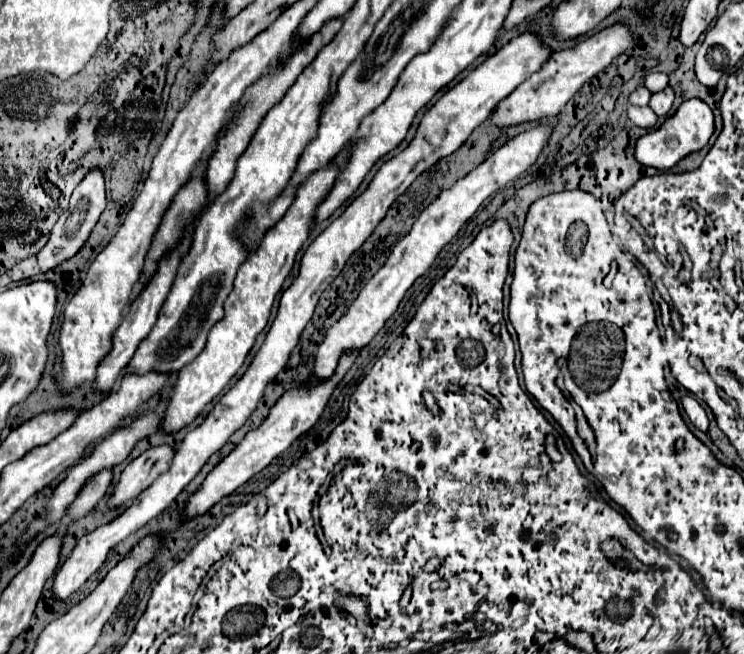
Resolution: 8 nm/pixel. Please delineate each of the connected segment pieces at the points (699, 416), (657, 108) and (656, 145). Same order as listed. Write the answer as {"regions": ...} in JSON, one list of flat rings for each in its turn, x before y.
{"regions":[[[683,397,683,409,685,409,685,413,687,413,687,417,691,419,691,423,699,429,699,431,707,431,709,429,709,419,707,419,707,413,705,413,705,409,697,403,697,399,695,397]],[[667,91,663,93,655,93,649,101,649,107,657,113,657,115,667,115,671,111,671,105,673,105,673,97,667,95]],[[689,99,683,101,681,107,671,115,659,129,645,133,643,137,637,139,635,143,635,159,643,163,643,167,653,167,659,171,669,171,677,161,687,157,693,151,699,151,707,145,709,137,713,135,715,125,713,125,713,113,707,103,701,99]]]}

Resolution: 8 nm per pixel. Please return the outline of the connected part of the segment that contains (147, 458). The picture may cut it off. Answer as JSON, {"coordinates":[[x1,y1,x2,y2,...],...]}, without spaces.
{"coordinates":[[169,445,153,447,145,453,141,453,137,459,133,459,121,473,121,479,113,487,113,493,107,501,109,509,117,509,123,503,135,499,139,493,143,493,159,475,163,475,169,469,169,463,175,455,175,449]]}

